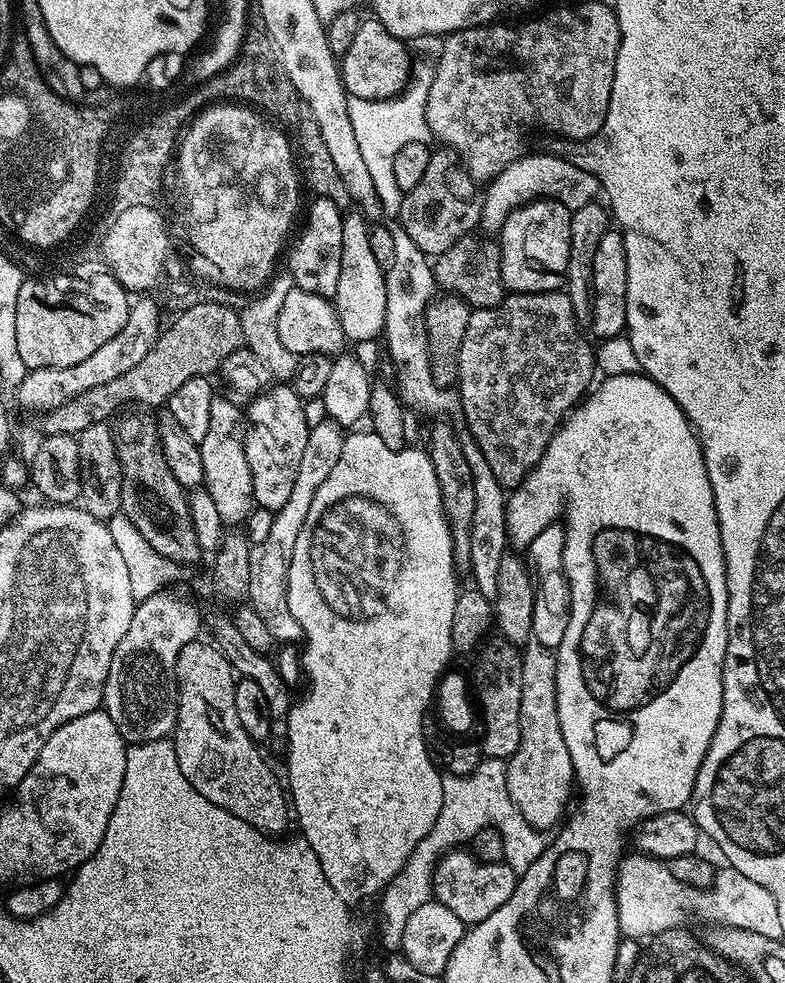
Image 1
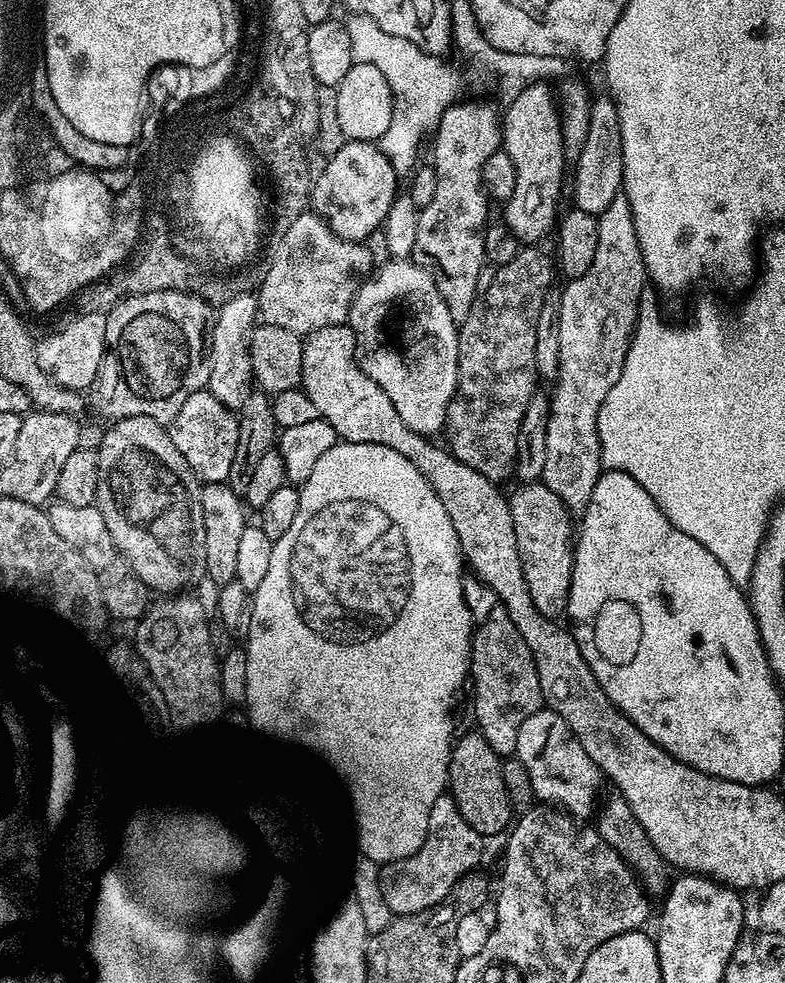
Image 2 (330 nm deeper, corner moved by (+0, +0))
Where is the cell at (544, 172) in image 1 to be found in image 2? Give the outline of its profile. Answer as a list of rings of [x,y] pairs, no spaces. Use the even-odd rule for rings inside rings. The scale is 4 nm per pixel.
[[[597,95],[592,102],[592,110],[590,112],[590,130],[586,134],[586,142],[582,148],[582,154],[579,159],[574,162],[576,168],[576,181],[571,181],[570,192],[572,188],[572,204],[578,210],[582,210],[586,214],[599,217],[600,213],[606,210],[606,206],[610,206],[610,202],[614,202],[614,198],[621,195],[624,186],[624,163],[622,162],[622,130],[618,122],[618,110],[613,102],[611,95]]]

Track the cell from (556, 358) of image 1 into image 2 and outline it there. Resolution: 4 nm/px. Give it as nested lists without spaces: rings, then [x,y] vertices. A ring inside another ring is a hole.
[[[524,246],[521,247],[520,253],[514,258],[510,258],[510,262],[499,265],[495,269],[496,273],[492,276],[492,281],[487,281],[486,287],[479,293],[478,298],[474,302],[474,306],[470,310],[470,314],[459,325],[460,330],[460,386],[456,397],[452,400],[448,407],[448,423],[446,425],[446,447],[453,456],[458,458],[458,462],[466,462],[466,466],[478,470],[478,474],[482,474],[486,478],[497,482],[505,482],[504,480],[512,480],[516,471],[516,455],[518,454],[518,434],[522,426],[522,418],[526,414],[526,408],[530,406],[530,400],[538,390],[538,377],[536,374],[536,362],[534,358],[534,350],[538,342],[538,316],[542,310],[542,304],[547,298],[552,284],[552,268],[554,272],[554,260],[551,255],[549,257],[543,252],[540,246]]]

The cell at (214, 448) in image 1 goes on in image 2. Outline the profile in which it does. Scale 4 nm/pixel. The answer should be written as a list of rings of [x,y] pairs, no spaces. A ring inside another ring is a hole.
[[[251,291],[238,294],[225,304],[219,305],[210,328],[210,374],[207,391],[218,398],[227,408],[238,410],[254,391],[252,374],[252,329],[258,323],[258,300]]]

